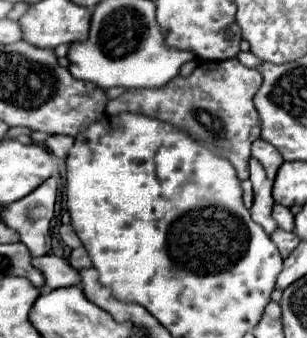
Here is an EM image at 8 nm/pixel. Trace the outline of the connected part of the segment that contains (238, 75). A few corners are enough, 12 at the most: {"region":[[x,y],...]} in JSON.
{"region":[[201,62],[161,90],[127,90],[107,114],[187,132],[249,178],[259,70]]}

